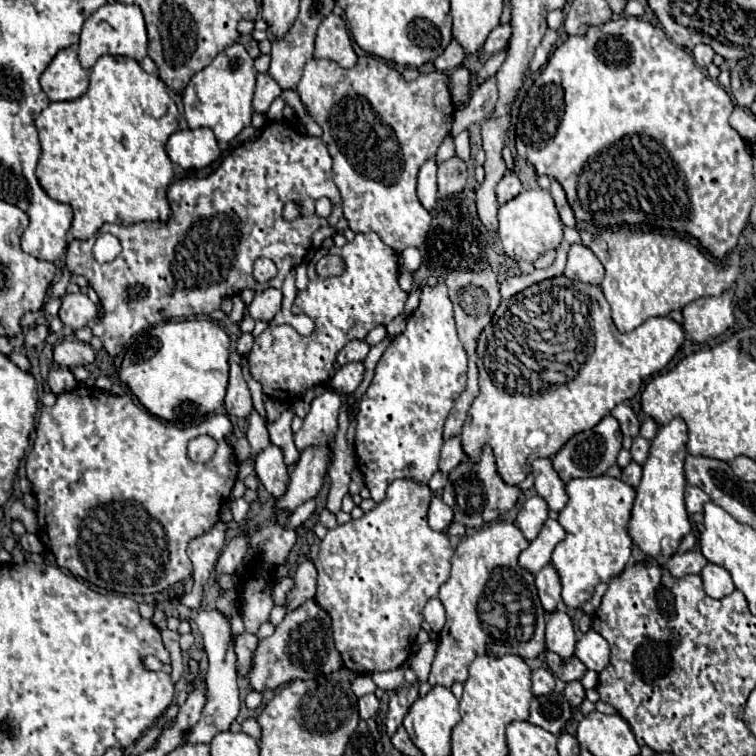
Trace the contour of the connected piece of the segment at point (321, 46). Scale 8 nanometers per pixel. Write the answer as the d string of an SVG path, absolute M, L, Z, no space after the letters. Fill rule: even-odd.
M328 14L316 32L314 58L328 58L342 68L352 68L356 64L356 52L348 36L346 24L340 16Z

